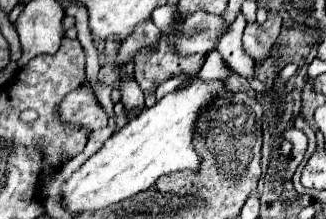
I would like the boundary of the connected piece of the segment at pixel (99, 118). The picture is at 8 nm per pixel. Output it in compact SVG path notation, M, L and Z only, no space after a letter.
M87 86L69 92L57 106L57 114L63 122L77 128L97 130L107 126L107 112L95 102L93 90Z

